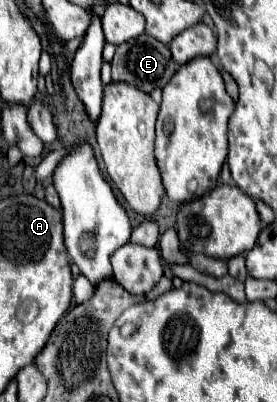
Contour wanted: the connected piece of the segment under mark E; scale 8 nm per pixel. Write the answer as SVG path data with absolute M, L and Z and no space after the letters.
M141 34L135 40L123 42L117 46L115 58L113 58L113 80L115 82L127 82L131 86L137 86L139 90L151 94L155 88L163 88L171 76L177 72L179 64L173 62L173 56L169 52L169 48L165 44L161 44L159 40Z

